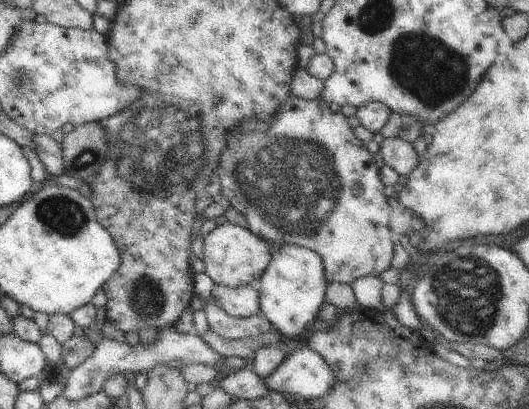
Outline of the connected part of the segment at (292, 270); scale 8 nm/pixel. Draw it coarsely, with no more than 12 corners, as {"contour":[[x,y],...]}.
{"contour":[[281,246],[256,283],[281,335],[317,319],[327,281],[319,253]]}

